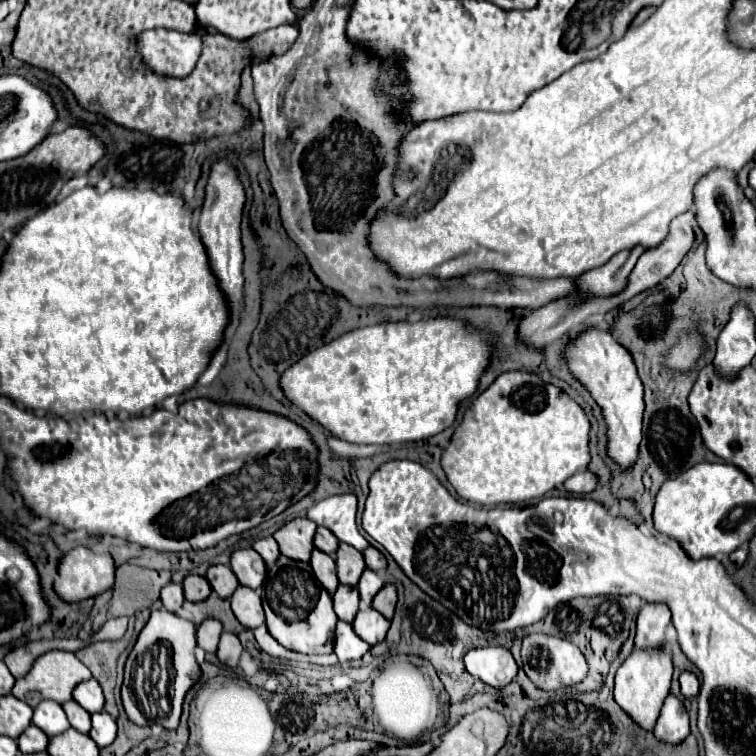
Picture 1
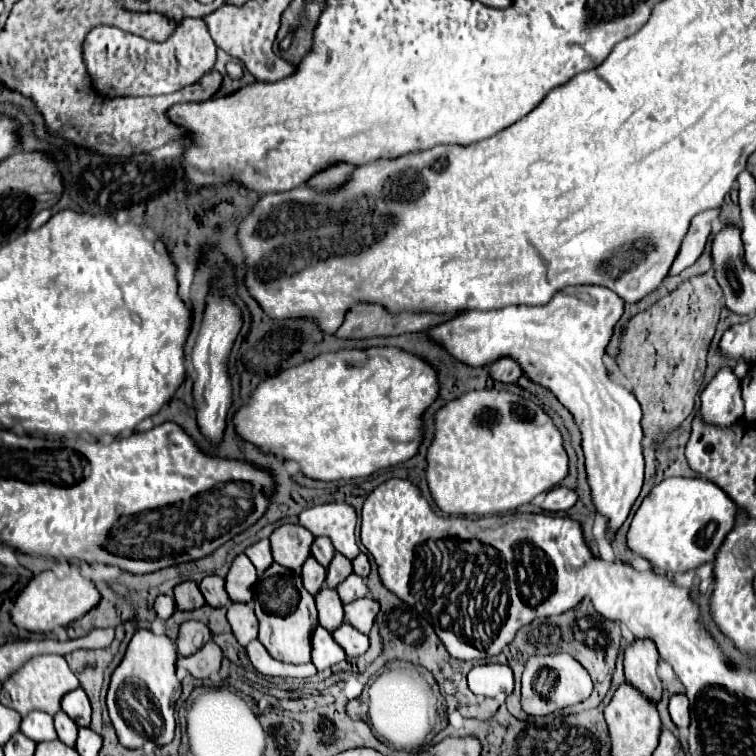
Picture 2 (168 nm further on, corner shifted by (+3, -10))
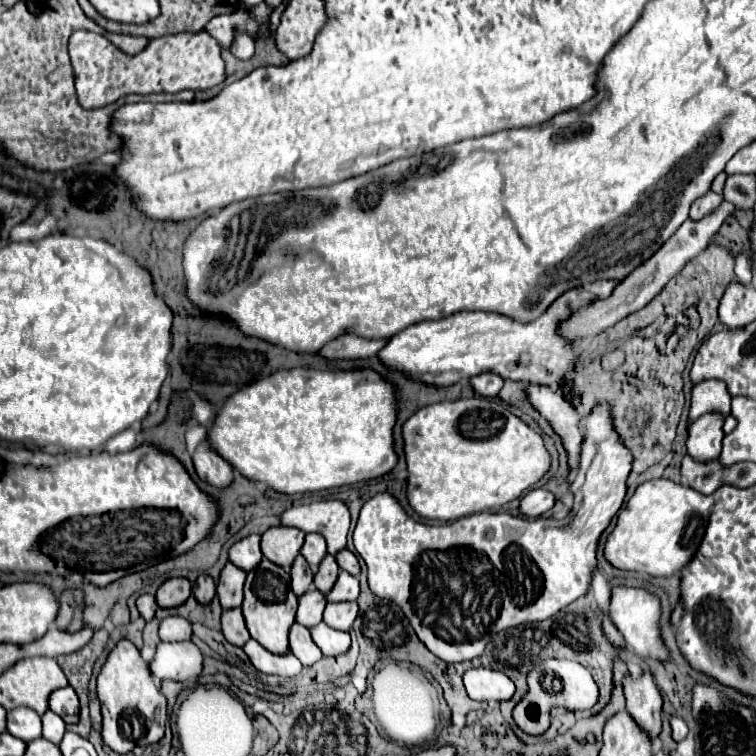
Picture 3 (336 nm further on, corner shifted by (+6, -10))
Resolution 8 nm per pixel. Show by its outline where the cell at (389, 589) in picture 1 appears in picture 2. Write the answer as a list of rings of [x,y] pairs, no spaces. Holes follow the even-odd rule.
[[[359,598],[359,600],[345,604],[343,608],[345,608],[345,622],[363,634],[369,634],[373,620],[379,612],[379,602],[371,598]]]

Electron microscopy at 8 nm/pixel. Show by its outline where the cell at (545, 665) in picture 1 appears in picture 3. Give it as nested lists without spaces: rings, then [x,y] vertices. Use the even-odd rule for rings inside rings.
[[[544,660],[536,668],[532,668],[526,676],[528,692],[524,698],[514,706],[514,720],[516,724],[532,736],[544,734],[550,726],[550,710],[552,708],[570,708],[570,710],[588,710],[598,700],[598,686],[592,680],[592,674],[578,662],[570,660]]]

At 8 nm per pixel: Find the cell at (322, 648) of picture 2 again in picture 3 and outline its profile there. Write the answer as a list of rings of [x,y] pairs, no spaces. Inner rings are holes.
[[[294,624],[294,628],[290,628],[290,650],[304,666],[314,666],[324,658],[322,650],[310,636],[310,630],[300,624]]]

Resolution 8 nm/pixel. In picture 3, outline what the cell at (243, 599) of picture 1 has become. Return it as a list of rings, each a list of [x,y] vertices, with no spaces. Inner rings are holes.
[[[230,608],[222,612],[222,634],[234,646],[244,646],[250,640],[244,614],[240,608]]]

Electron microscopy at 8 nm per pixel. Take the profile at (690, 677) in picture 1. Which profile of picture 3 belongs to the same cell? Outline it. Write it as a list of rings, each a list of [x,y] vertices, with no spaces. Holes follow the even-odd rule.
[[[672,716],[670,718],[670,726],[672,726],[672,738],[676,742],[680,742],[680,740],[684,740],[688,736],[688,726],[680,716]]]

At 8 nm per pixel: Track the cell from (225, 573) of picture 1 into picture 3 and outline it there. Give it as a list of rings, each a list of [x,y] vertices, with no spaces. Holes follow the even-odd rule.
[[[202,574],[198,576],[198,580],[194,582],[194,596],[200,604],[210,604],[212,598],[216,596],[216,584],[214,580],[208,576],[208,574]]]

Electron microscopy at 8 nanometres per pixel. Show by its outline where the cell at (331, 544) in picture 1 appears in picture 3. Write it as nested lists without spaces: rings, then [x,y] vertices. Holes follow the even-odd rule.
[[[306,534],[306,542],[304,542],[300,554],[306,558],[310,568],[316,570],[318,564],[322,562],[322,558],[328,554],[326,552],[326,540],[320,534]]]

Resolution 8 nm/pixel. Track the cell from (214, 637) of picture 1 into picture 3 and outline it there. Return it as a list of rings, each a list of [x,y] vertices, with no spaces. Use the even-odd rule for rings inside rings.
[[[168,616],[160,624],[160,638],[164,642],[184,642],[192,638],[192,624],[182,616]]]

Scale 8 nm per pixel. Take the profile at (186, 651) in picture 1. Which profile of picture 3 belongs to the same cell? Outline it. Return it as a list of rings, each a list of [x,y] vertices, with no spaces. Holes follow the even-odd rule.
[[[122,638],[116,648],[110,652],[106,664],[102,666],[102,672],[98,676],[98,698],[102,702],[102,738],[104,742],[120,754],[126,754],[134,750],[134,740],[130,734],[126,734],[126,728],[122,726],[122,714],[126,712],[140,712],[144,718],[144,736],[138,740],[138,744],[146,746],[152,742],[158,742],[164,736],[166,726],[166,700],[164,694],[160,694],[160,682],[156,682],[150,664],[142,658],[140,650],[134,646],[134,642]]]

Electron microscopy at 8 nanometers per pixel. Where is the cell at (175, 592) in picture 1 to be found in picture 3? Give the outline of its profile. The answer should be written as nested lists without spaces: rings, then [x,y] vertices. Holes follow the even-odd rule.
[[[142,594],[142,596],[136,600],[136,606],[138,606],[142,618],[146,618],[148,622],[156,616],[156,608],[158,608],[158,604],[156,604],[156,598],[154,598],[152,594]]]

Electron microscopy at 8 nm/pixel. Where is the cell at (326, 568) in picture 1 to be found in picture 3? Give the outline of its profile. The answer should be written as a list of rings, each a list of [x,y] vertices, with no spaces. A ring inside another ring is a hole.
[[[298,556],[292,564],[292,590],[296,596],[302,596],[310,586],[312,586],[312,580],[314,580],[314,572],[310,570],[310,566],[306,564],[306,560],[302,556]]]

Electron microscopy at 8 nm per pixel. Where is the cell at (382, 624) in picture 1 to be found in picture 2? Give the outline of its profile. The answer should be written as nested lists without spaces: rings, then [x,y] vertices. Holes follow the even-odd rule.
[[[343,622],[339,628],[335,628],[331,632],[333,640],[337,640],[337,644],[345,650],[345,654],[349,658],[355,658],[355,656],[361,656],[367,648],[369,648],[369,638],[361,632],[357,632],[351,624]]]

